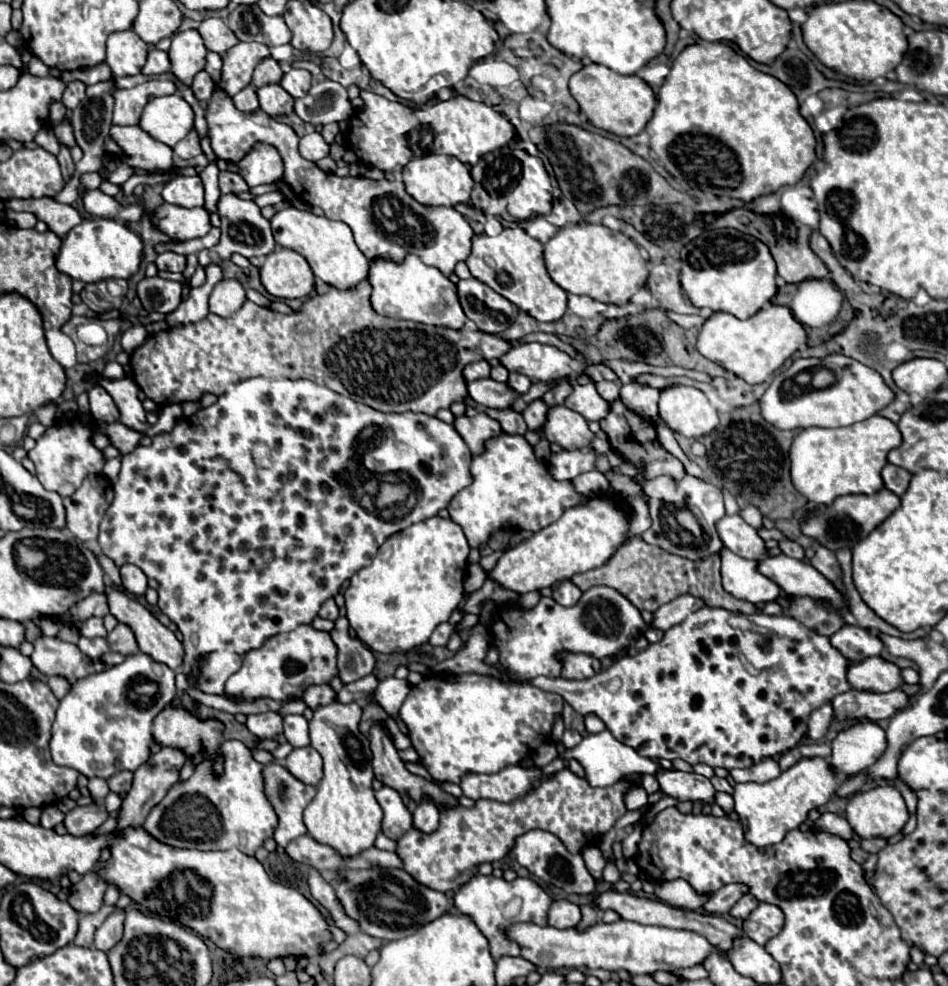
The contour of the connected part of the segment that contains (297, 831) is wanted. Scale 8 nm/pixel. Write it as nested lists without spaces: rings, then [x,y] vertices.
[[[277,761],[267,763],[267,765],[263,767],[263,773],[261,773],[261,775],[263,775],[265,795],[267,795],[271,807],[273,807],[273,811],[275,811],[275,815],[277,815],[277,827],[275,827],[275,831],[273,831],[273,839],[275,839],[275,843],[277,843],[279,847],[285,847],[289,841],[293,841],[293,839],[297,839],[297,837],[301,837],[301,835],[307,833],[307,827],[305,827],[305,823],[303,823],[303,811],[305,811],[307,805],[313,801],[317,789],[315,789],[313,785],[301,783],[297,777],[293,777],[293,775],[285,769],[285,765],[281,765],[281,763],[277,763]]]

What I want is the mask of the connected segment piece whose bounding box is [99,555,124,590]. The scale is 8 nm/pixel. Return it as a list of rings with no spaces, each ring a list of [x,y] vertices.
[[[99,555],[99,563],[101,563],[101,567],[103,567],[105,584],[110,585],[115,583],[117,587],[120,587],[121,590],[124,590],[119,573],[119,567],[117,567],[117,565],[115,565],[111,559],[107,559],[105,555]]]

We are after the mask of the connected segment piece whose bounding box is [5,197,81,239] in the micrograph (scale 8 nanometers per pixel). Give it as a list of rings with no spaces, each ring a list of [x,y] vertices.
[[[41,197],[41,199],[11,199],[5,203],[13,211],[31,211],[37,215],[39,221],[47,223],[49,229],[63,239],[75,225],[81,223],[81,215],[65,203],[57,203],[55,199]]]

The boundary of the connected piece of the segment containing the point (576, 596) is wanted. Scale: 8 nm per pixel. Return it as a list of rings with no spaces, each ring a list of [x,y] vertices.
[[[563,581],[561,587],[553,591],[551,597],[553,597],[559,605],[563,605],[563,607],[573,607],[573,605],[577,605],[577,601],[581,599],[581,591],[579,591],[571,581]]]

